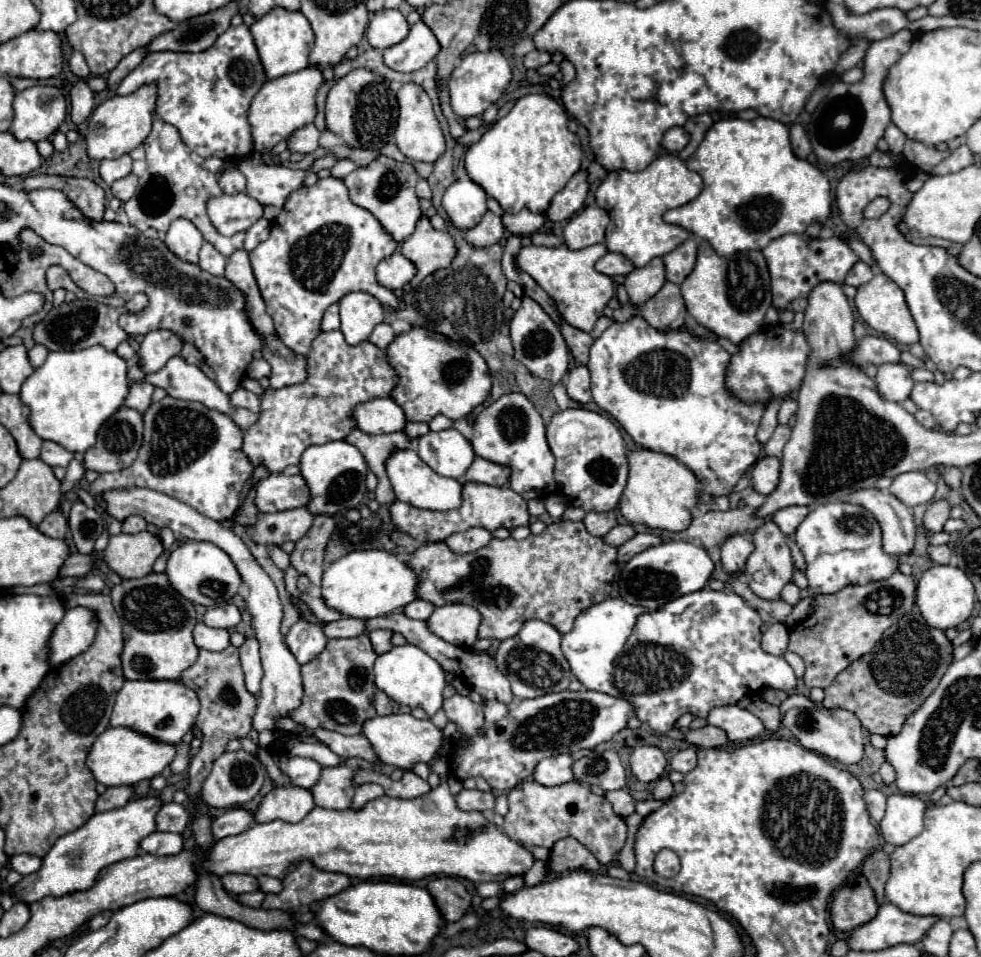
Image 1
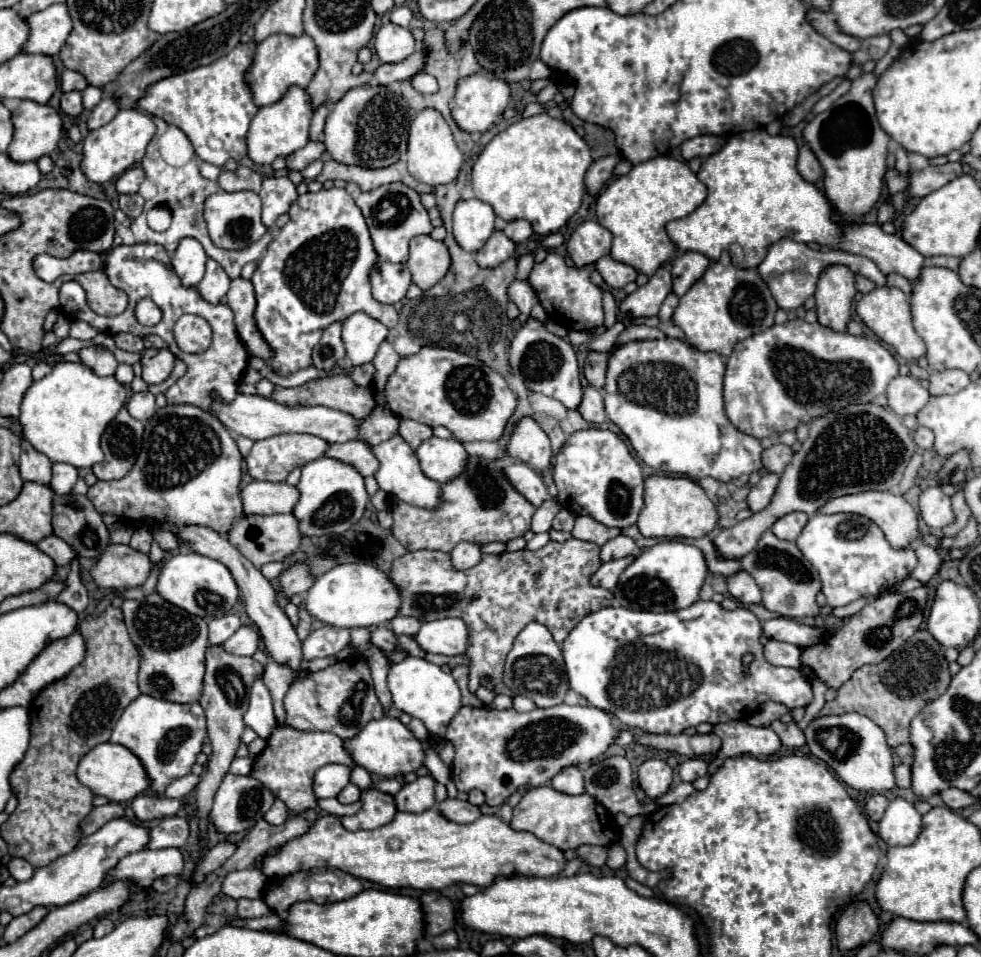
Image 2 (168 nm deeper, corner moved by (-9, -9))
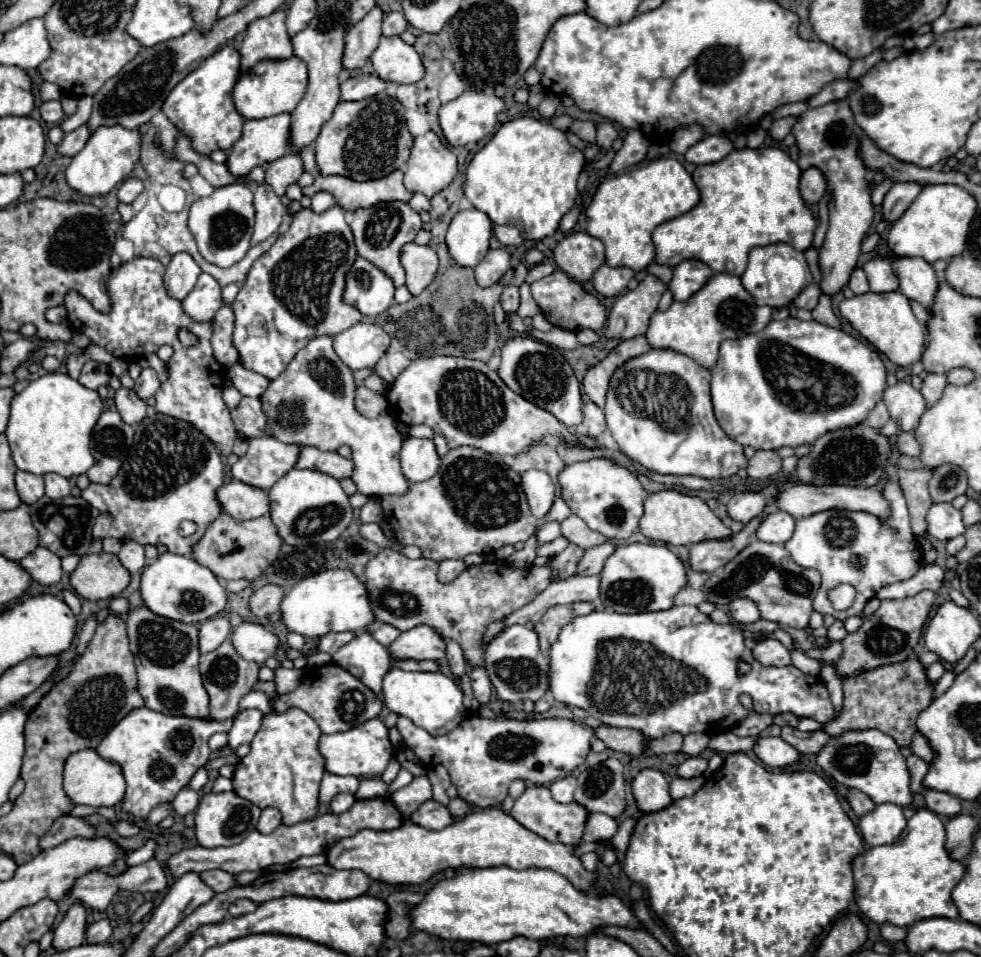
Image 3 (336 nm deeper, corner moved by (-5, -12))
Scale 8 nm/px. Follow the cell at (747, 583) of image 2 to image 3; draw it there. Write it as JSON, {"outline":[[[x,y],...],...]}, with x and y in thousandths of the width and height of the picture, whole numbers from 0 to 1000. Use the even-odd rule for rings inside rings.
{"outline":[[[748,626],[748,630],[744,630],[742,636],[746,647],[754,653],[765,653],[775,647],[775,638],[773,634],[769,634],[769,630],[765,630],[765,626]]]}

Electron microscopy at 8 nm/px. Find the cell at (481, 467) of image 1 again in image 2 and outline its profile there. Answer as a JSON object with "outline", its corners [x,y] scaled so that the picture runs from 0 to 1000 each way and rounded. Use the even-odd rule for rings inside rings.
{"outline":[[[522,483],[516,489],[512,489],[516,499],[522,504],[522,508],[544,529],[550,529],[557,522],[557,508],[552,506],[552,499],[538,487]]]}

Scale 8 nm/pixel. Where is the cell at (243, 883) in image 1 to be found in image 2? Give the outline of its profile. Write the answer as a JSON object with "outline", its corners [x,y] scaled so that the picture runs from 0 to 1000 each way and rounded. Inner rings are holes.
{"outline":[[[257,905],[251,909],[234,911],[226,922],[226,932],[239,940],[245,938],[259,940],[259,938],[267,938],[269,924],[271,924],[271,915],[261,905]]]}

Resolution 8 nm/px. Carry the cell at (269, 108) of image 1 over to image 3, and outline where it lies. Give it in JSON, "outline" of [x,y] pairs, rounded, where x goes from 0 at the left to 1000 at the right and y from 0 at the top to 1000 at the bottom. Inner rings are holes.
{"outline":[[[279,120],[275,124],[257,124],[257,126],[249,126],[247,143],[234,156],[230,175],[236,183],[251,185],[261,172],[267,172],[271,168],[277,170],[279,166],[285,166],[292,160],[296,160],[296,120]]]}

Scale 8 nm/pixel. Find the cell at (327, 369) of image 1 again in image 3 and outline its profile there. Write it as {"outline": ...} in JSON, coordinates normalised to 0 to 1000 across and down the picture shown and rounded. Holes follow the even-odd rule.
{"outline":[[[275,457],[255,459],[253,463],[253,473],[236,486],[236,498],[269,513],[300,488],[306,471],[304,465],[296,467]]]}

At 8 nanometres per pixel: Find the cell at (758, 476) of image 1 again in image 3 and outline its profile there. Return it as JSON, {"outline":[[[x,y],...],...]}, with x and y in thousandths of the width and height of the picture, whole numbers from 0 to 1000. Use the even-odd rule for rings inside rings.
{"outline":[[[765,513],[746,517],[744,524],[740,526],[742,538],[748,544],[754,544],[756,549],[760,549],[769,540],[777,538],[779,536],[779,530],[781,530],[781,517],[777,517],[777,515],[765,515]]]}

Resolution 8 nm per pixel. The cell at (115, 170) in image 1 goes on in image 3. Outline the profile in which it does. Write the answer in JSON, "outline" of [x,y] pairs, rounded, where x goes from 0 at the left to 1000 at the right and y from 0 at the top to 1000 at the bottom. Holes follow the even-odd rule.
{"outline":[[[133,185],[120,195],[120,208],[124,212],[135,212],[145,200],[147,200],[147,191],[143,187],[139,187],[139,185]]]}

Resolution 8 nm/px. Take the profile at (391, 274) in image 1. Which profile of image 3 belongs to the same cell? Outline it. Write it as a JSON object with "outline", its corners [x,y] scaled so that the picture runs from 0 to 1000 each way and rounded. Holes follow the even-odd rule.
{"outline":[[[365,269],[353,285],[349,312],[365,323],[371,333],[381,333],[402,317],[402,298],[385,279]]]}

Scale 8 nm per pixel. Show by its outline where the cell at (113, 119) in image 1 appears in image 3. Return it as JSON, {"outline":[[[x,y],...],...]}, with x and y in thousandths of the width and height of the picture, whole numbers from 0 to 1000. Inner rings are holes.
{"outline":[[[102,133],[96,141],[92,141],[86,156],[77,164],[73,164],[73,170],[67,177],[67,191],[84,204],[104,206],[133,183],[141,164],[143,164],[143,139],[139,135]]]}

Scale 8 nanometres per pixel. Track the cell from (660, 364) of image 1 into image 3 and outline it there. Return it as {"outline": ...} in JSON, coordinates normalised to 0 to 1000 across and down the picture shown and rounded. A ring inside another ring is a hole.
{"outline":[[[663,365],[659,371],[642,375],[622,396],[618,417],[618,442],[630,463],[632,471],[644,482],[669,494],[683,496],[712,496],[744,501],[754,488],[760,488],[756,465],[748,463],[730,442],[726,421],[722,419],[722,442],[712,436],[712,419],[703,406],[701,396],[712,394],[712,400],[720,400],[716,394],[724,390],[712,383],[695,369],[681,365]]]}

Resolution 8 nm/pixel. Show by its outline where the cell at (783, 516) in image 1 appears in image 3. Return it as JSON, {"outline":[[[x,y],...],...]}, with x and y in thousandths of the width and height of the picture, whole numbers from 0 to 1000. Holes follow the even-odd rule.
{"outline":[[[787,534],[781,542],[777,542],[775,551],[771,553],[771,561],[783,567],[801,567],[809,557],[809,540],[801,538],[799,534]]]}

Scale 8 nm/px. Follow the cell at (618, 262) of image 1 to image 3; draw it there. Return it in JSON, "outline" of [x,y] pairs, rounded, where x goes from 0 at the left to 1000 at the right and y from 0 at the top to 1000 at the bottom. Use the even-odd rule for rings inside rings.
{"outline":[[[618,275],[614,279],[610,279],[610,283],[606,285],[606,300],[612,308],[616,310],[626,310],[632,304],[638,302],[640,294],[646,289],[646,283],[642,279],[620,279]]]}

